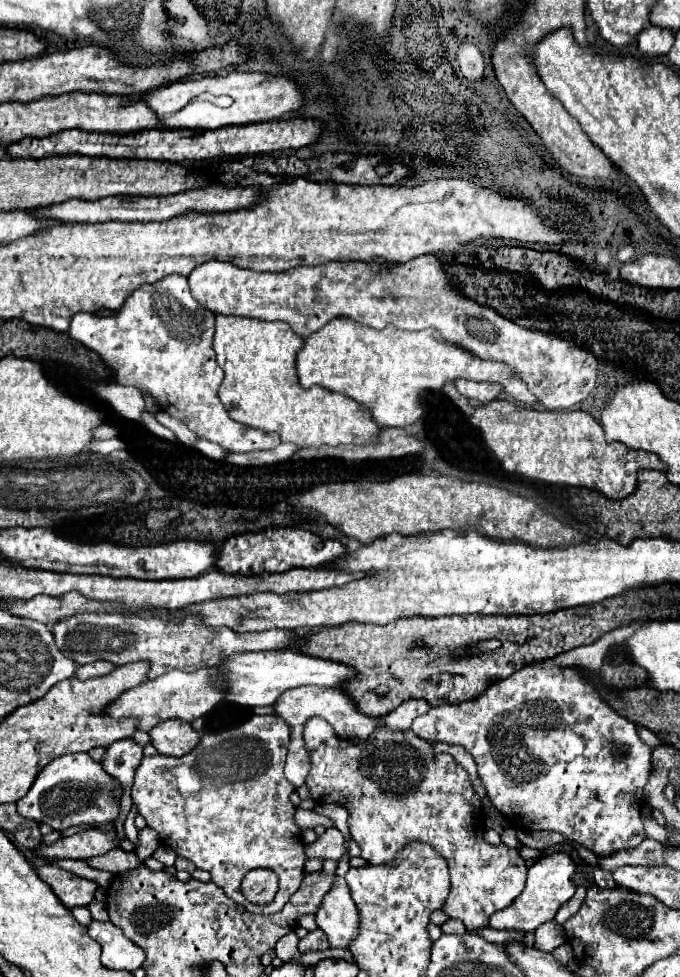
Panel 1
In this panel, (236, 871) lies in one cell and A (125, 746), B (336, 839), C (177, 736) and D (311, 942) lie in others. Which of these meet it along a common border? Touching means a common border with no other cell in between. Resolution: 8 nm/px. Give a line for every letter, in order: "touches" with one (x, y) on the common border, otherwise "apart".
A: touches (132, 780)
B: touches (304, 851)
C: touches (184, 754)
D: apart

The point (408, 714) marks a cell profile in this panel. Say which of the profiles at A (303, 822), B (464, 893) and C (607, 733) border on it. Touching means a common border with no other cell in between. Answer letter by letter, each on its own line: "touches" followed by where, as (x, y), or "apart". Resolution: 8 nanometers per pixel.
A: apart
B: touches (394, 730)
C: touches (418, 716)

